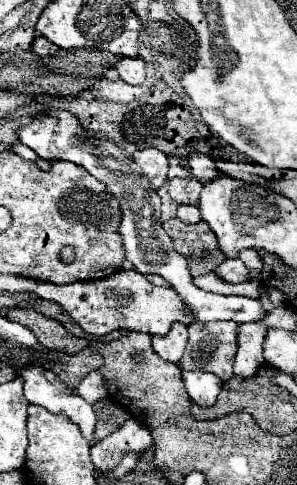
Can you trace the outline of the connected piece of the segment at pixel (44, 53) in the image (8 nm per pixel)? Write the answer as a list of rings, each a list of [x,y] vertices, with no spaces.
[[[36,37],[32,51],[40,57],[50,57],[50,55],[54,55],[54,43],[50,43],[46,37]]]

